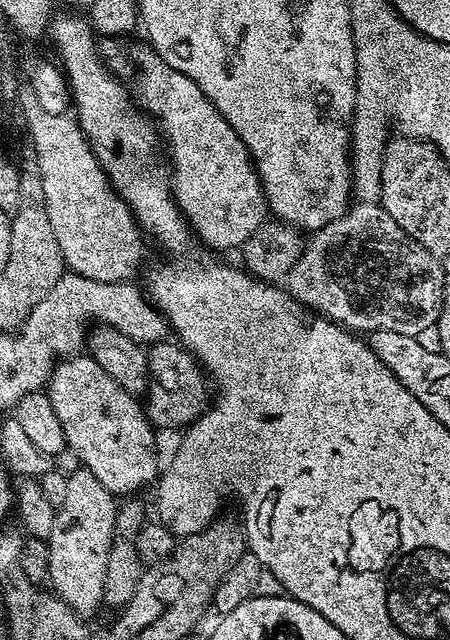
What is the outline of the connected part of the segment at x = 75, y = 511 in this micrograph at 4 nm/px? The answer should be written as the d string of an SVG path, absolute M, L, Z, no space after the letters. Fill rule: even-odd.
M76 467L73 473L67 474L67 479L66 499L62 499L62 503L58 506L54 527L46 539L50 551L48 581L56 596L60 597L81 618L88 619L96 608L101 608L104 599L106 555L110 555L118 501L112 492L102 487L102 483L98 483L98 479L94 479L94 475L88 469Z

